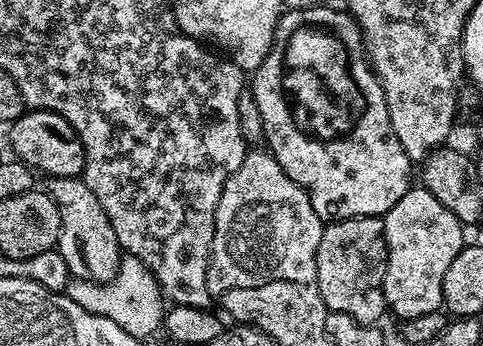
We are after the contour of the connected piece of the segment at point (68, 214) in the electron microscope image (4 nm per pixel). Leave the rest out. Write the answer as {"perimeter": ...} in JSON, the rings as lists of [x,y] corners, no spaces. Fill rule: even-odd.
{"perimeter":[[[83,177],[52,178],[49,183],[46,190],[52,195],[60,217],[58,249],[62,260],[66,260],[69,275],[73,279],[93,284],[111,282],[120,267],[122,251],[106,212],[102,212],[102,204],[98,204],[98,196],[90,192]]]}

